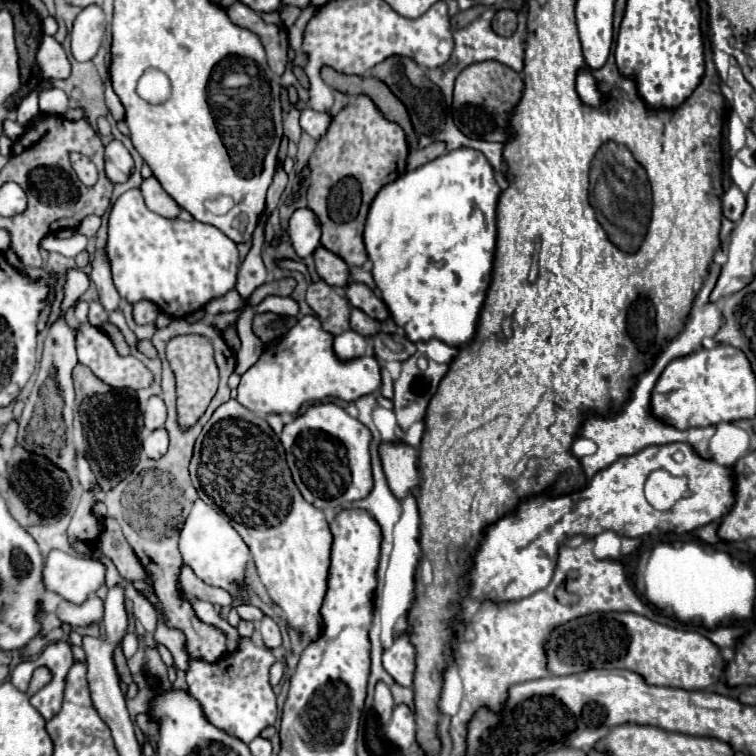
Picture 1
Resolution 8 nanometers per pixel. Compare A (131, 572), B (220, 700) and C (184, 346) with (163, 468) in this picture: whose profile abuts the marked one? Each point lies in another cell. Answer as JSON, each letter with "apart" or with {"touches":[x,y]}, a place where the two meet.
{"A":{"touches":[128,543]},"B":{"touches":[209,662]},"C":{"touches":[175,376]}}

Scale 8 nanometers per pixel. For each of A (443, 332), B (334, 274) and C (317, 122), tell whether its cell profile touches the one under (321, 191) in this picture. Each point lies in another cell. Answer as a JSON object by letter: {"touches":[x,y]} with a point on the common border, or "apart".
{"A":{"touches":[383,186]},"B":{"touches":[336,254]},"C":{"touches":[327,130]}}

